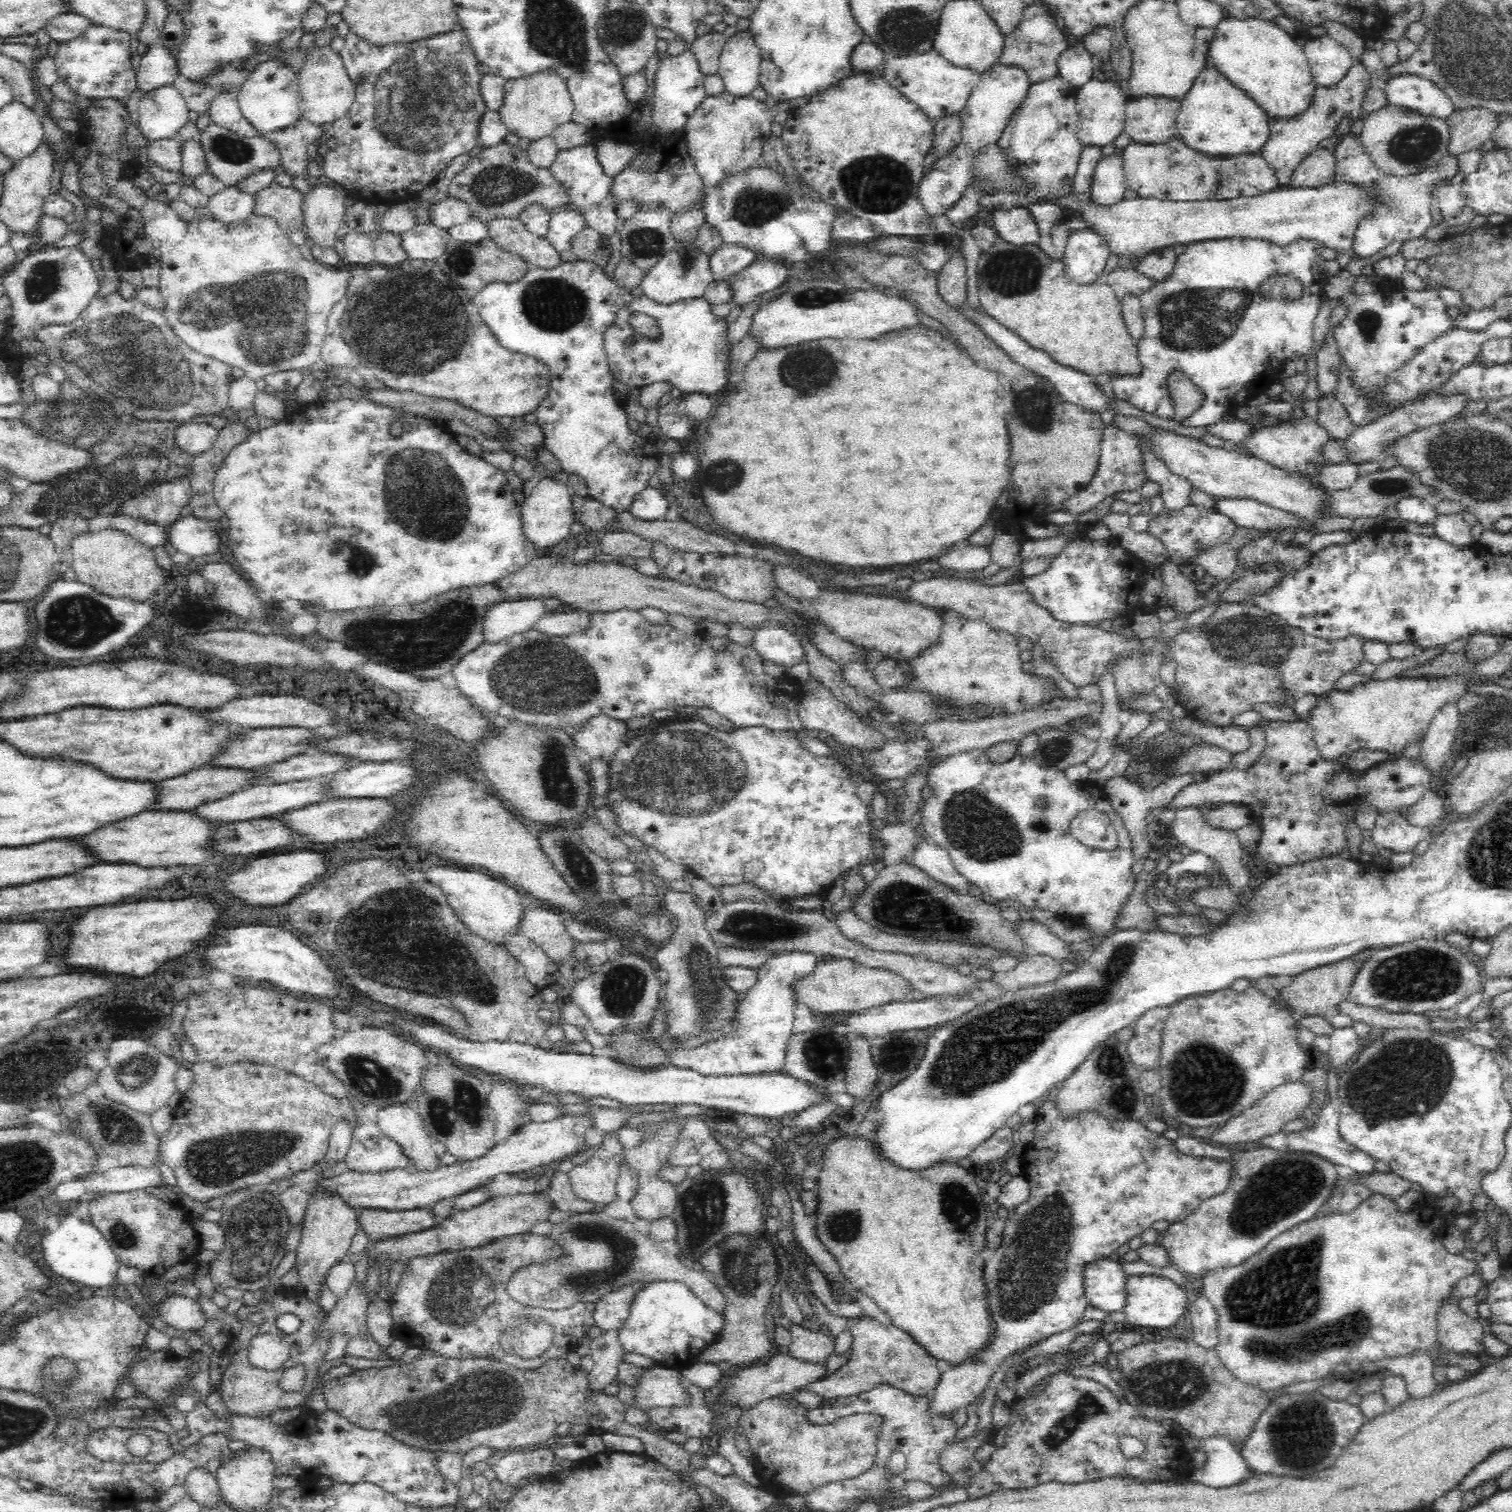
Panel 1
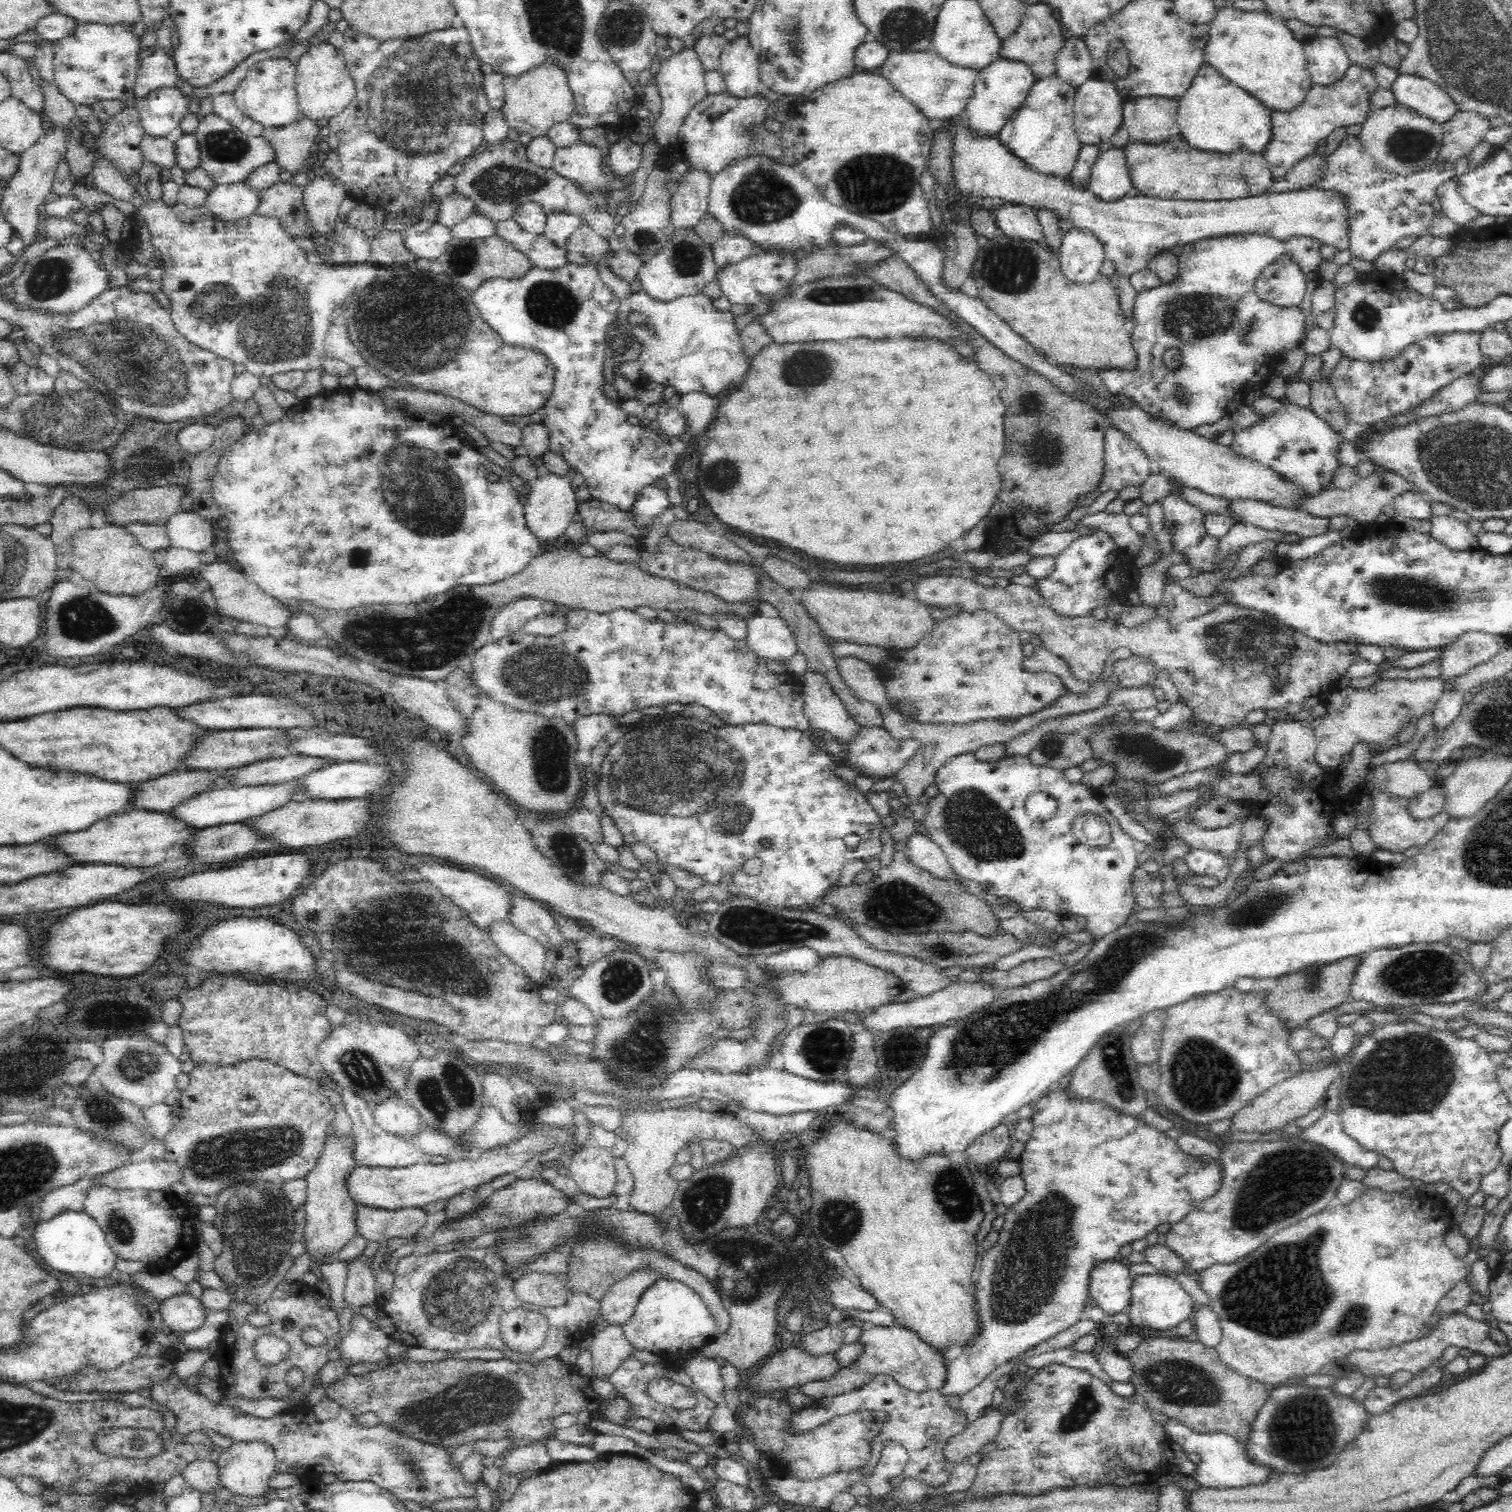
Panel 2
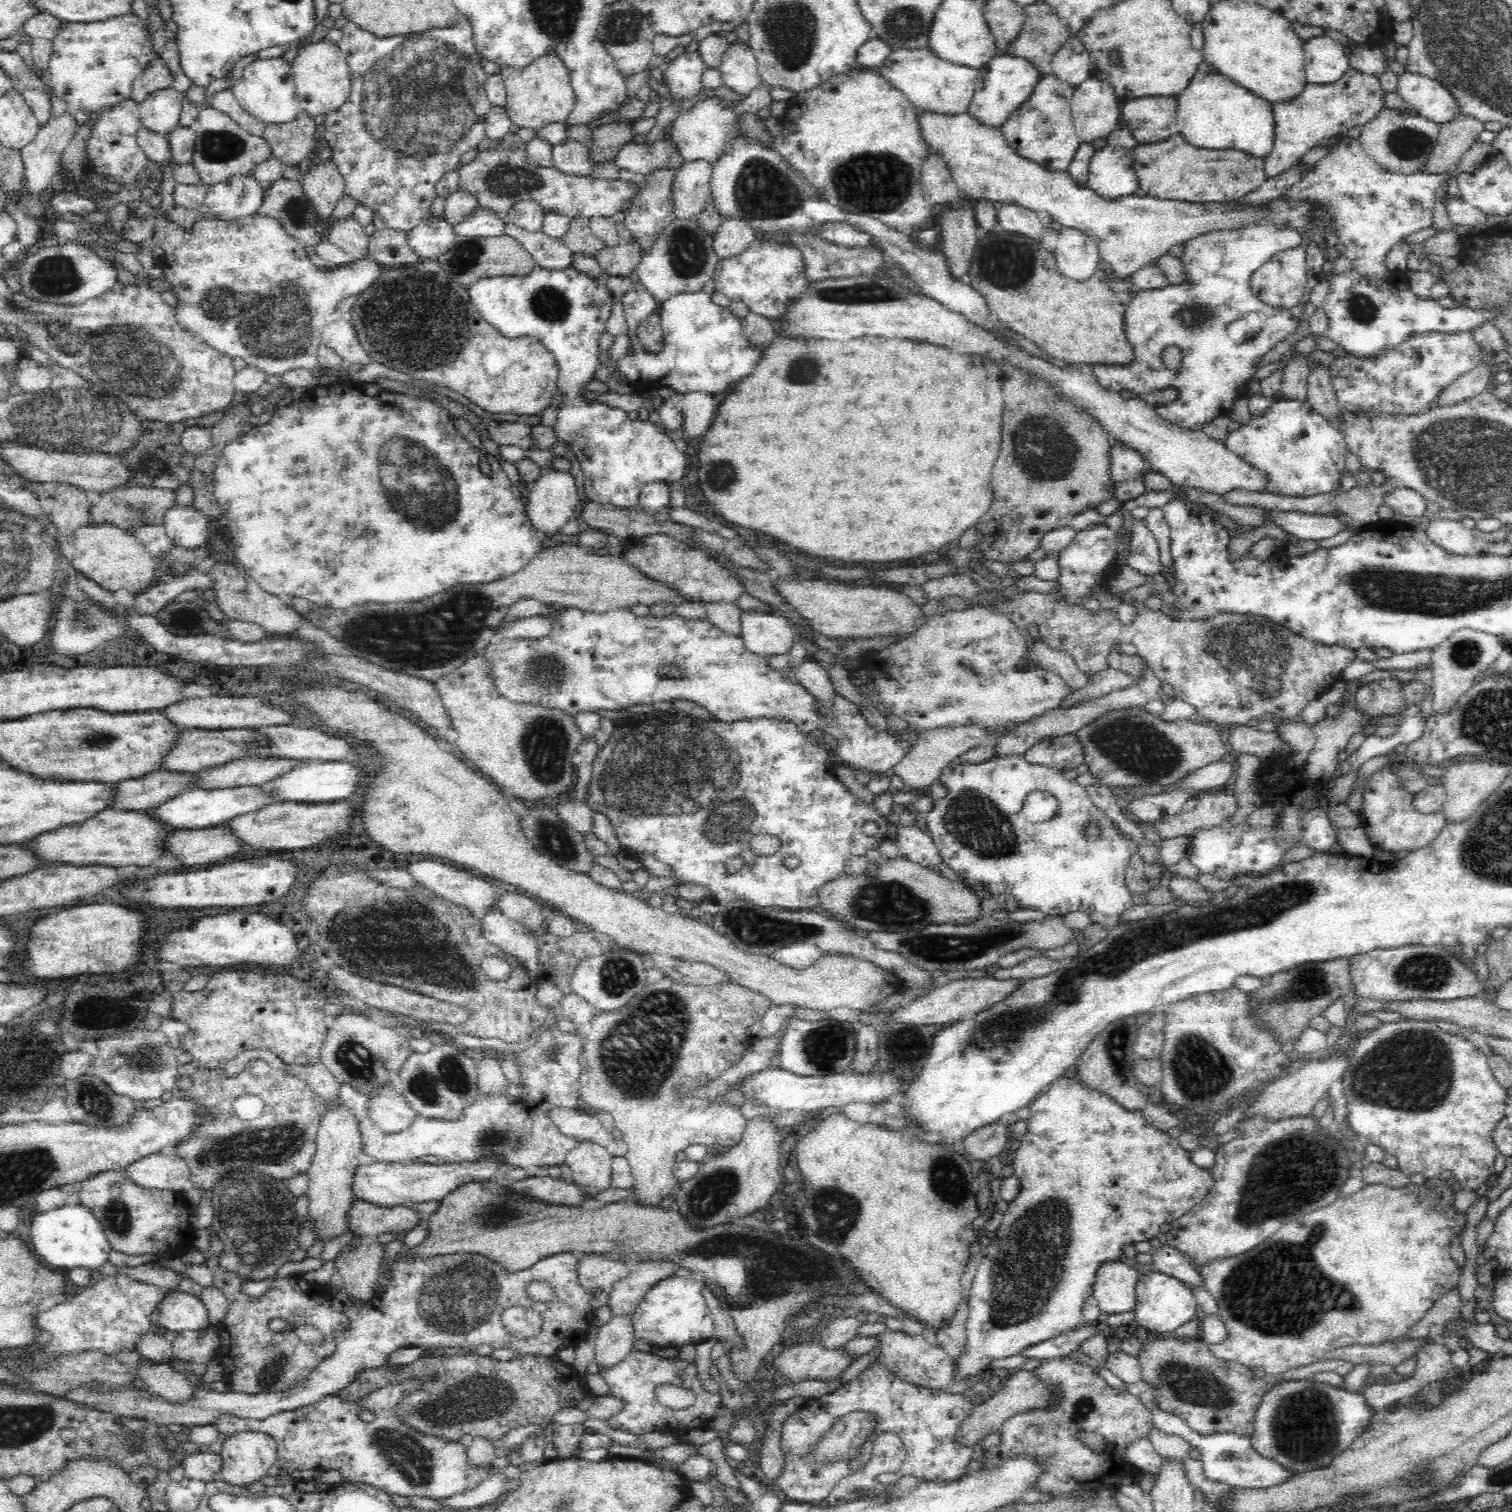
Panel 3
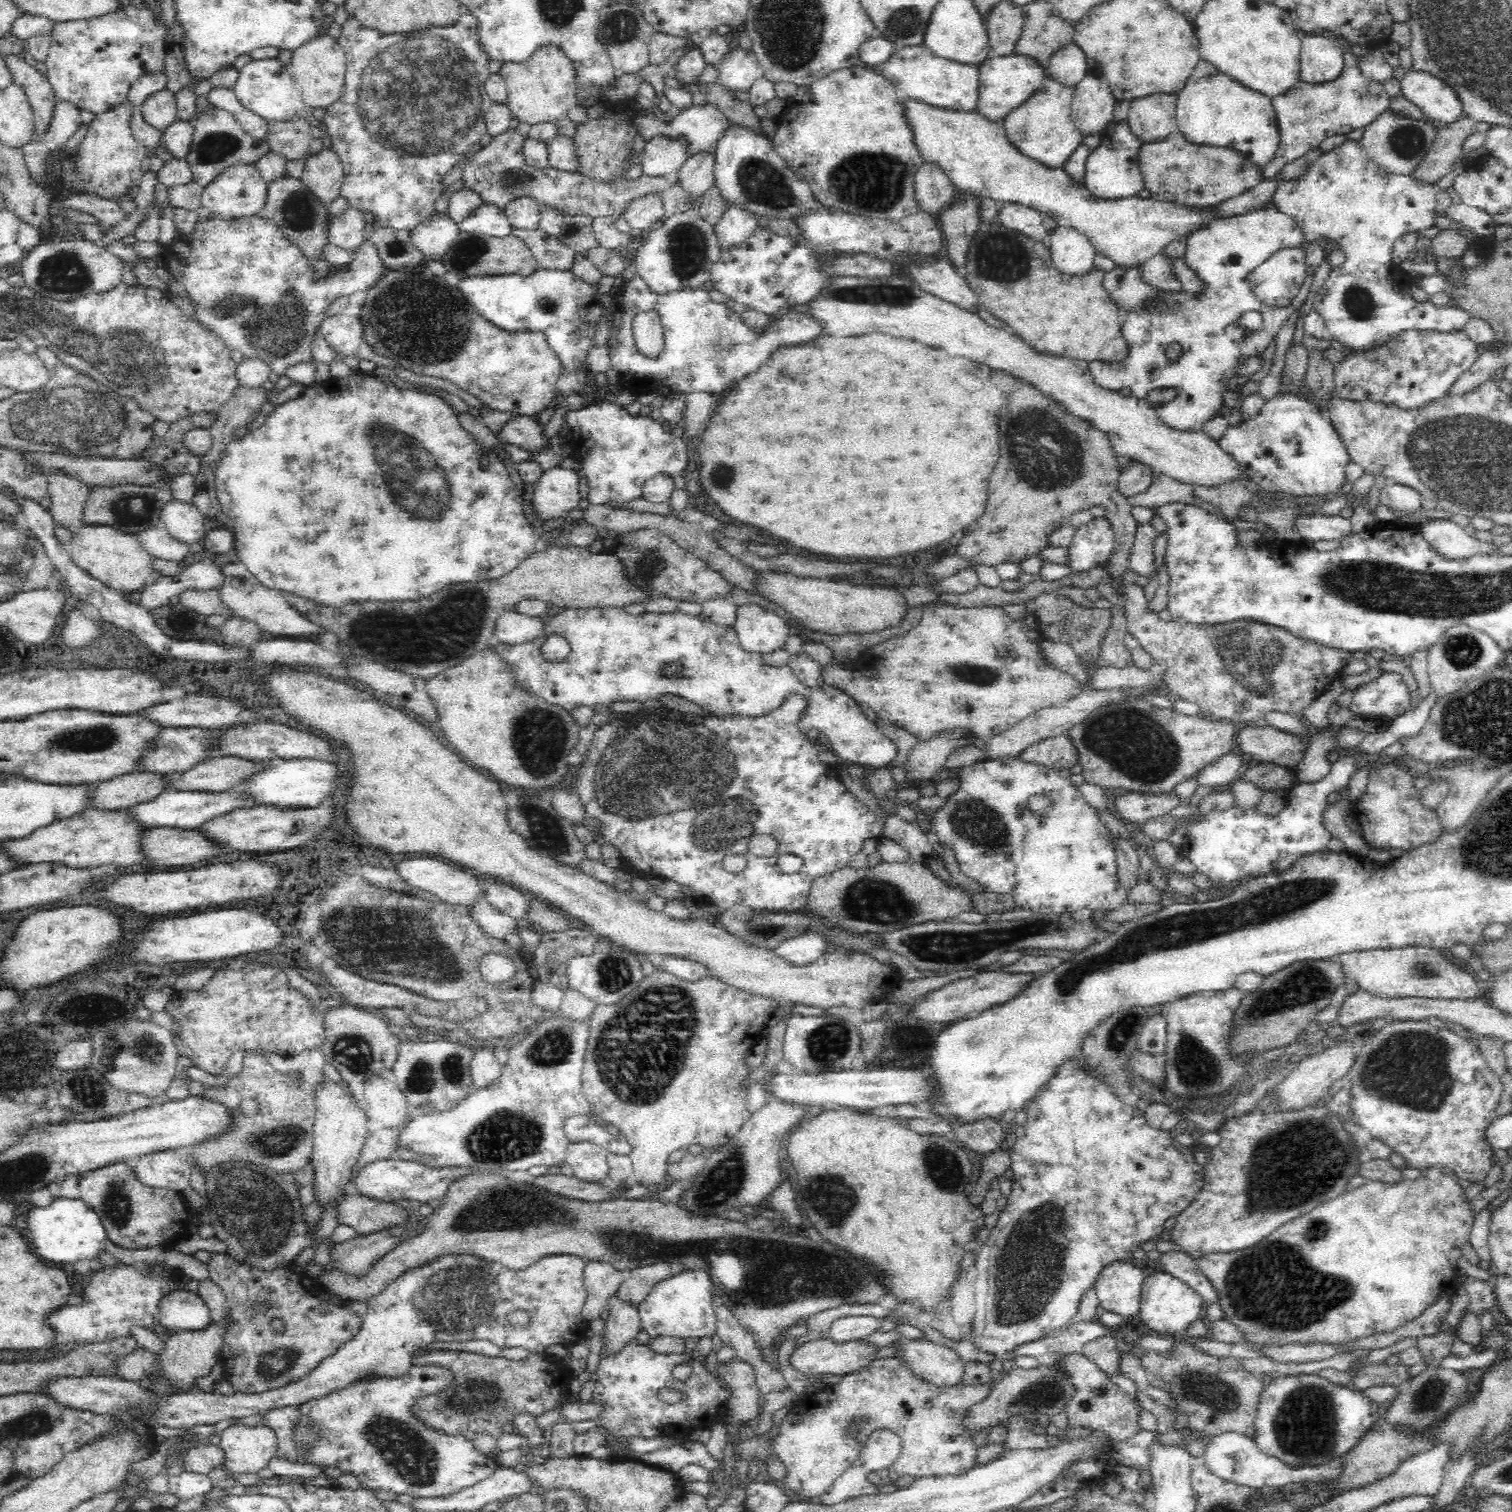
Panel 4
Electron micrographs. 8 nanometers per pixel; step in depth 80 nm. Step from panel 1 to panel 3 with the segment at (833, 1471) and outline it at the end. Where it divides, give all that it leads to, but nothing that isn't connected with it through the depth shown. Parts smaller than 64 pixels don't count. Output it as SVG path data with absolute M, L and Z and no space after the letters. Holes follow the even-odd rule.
M856 1412L840 1418L833 1430L824 1436L823 1442L813 1453L813 1458L821 1462L838 1462L856 1458L858 1450L864 1444L865 1436L876 1426L874 1415Z

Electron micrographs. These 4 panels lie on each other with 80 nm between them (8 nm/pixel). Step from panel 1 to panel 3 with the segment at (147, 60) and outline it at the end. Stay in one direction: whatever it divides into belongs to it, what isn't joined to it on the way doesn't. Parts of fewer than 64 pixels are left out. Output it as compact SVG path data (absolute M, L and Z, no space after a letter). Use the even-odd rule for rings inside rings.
M158 58L158 60L150 62L150 66L135 78L131 90L131 100L140 104L152 92L171 87L172 82L173 78L166 62L162 58Z

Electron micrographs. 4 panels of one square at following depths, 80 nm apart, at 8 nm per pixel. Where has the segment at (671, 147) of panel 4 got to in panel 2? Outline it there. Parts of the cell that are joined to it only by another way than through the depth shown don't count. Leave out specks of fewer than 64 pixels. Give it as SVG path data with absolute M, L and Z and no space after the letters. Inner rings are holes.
M625 137L608 148L608 166L622 178L642 164L642 145L634 137Z

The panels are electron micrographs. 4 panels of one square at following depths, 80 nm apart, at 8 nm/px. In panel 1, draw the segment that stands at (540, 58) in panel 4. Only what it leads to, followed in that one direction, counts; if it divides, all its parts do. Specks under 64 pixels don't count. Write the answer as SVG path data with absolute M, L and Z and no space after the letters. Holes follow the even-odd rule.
M554 69L539 71L532 76L507 80L503 104L498 110L510 133L530 140L548 136L557 126L570 121L575 108L563 76Z

